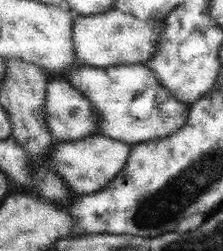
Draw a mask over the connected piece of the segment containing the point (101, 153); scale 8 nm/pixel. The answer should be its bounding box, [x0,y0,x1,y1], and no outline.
[49,134,131,196]

